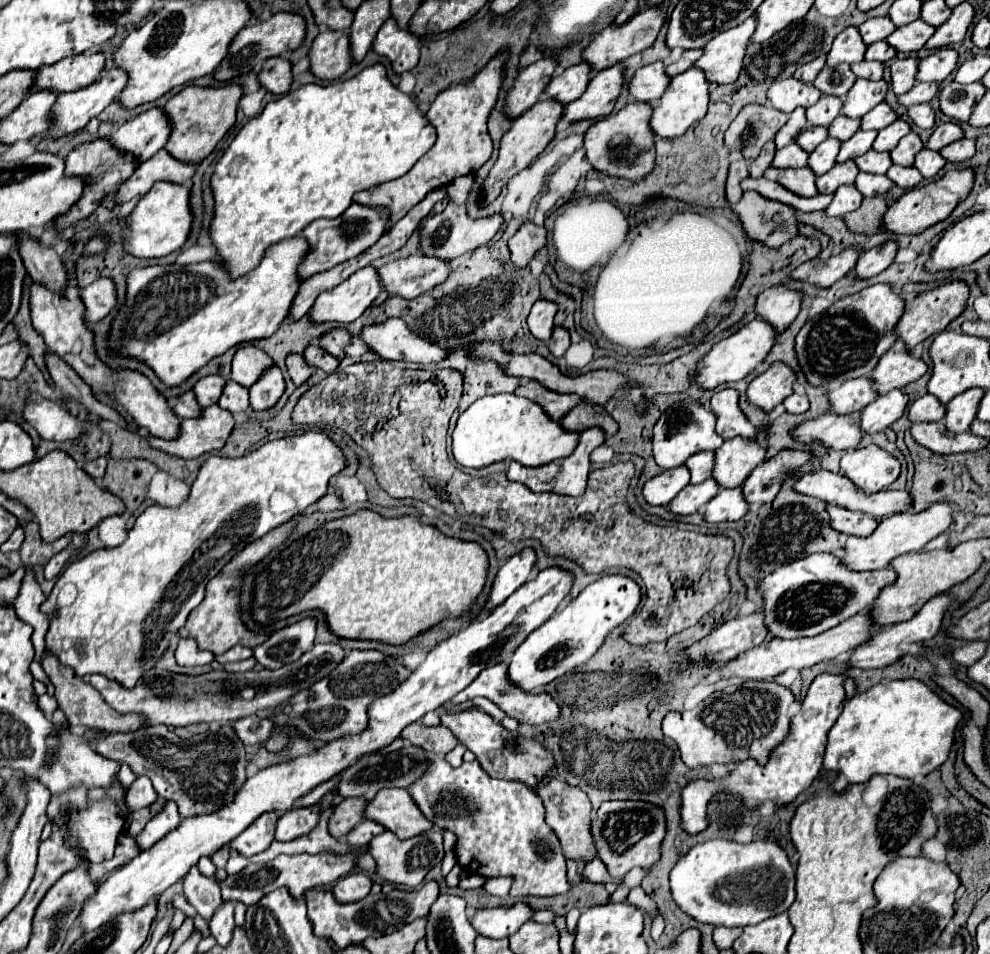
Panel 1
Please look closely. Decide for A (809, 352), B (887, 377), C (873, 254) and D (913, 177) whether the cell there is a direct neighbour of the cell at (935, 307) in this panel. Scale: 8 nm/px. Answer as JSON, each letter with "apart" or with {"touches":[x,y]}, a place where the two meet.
{"A":{"touches":[898,321]},"B":{"touches":[904,346]},"C":"apart","D":"apart"}

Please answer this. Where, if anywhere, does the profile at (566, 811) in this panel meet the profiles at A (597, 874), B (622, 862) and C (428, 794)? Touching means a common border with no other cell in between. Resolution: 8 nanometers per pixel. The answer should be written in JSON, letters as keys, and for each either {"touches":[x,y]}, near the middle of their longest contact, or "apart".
{"A":{"touches":[589,861]},"B":{"touches":[593,836]},"C":{"touches":[544,811]}}

